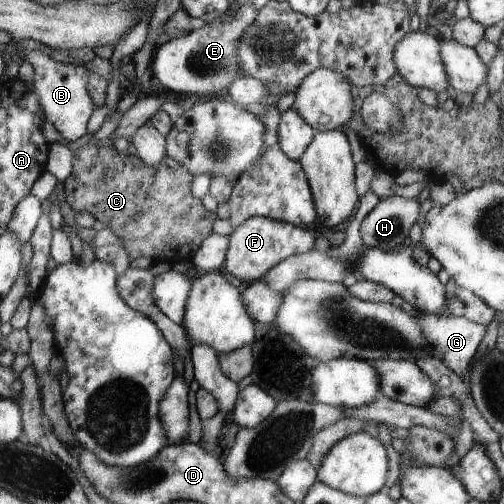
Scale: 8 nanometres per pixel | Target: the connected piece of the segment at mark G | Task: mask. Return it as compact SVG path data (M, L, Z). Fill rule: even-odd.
M419 313L416 318L418 318L419 325L422 327L427 344L431 346L431 354L440 357L444 364L462 379L465 372L469 370L472 358L477 353L479 344L484 338L485 325L450 314L440 316Z

